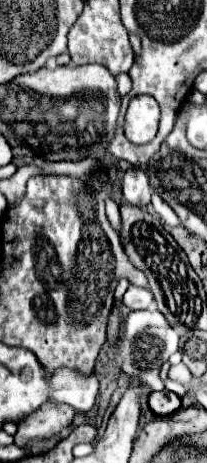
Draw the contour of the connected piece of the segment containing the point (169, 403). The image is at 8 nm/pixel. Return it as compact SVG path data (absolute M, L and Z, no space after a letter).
M163 389L163 391L153 391L153 393L149 395L149 407L151 407L151 411L153 411L155 415L167 417L167 415L175 413L175 411L181 407L181 399L179 399L175 393L167 391L167 389Z

